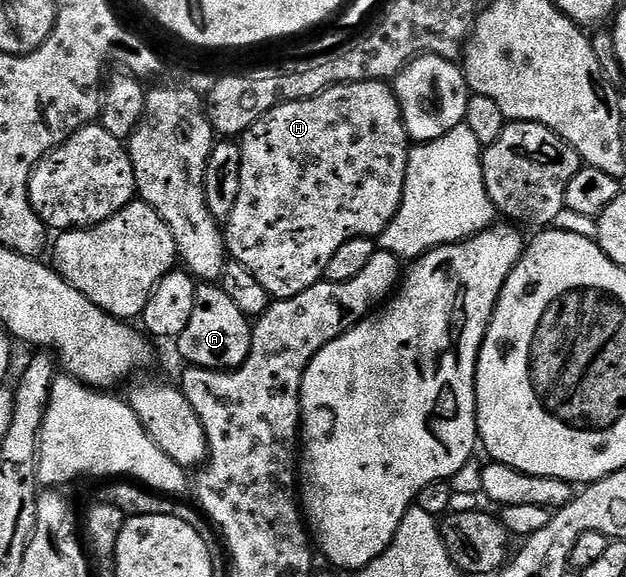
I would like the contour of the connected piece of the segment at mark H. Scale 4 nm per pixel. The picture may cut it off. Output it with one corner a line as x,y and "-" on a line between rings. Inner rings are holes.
348,82
342,86
332,86
326,92
306,100
305,102
282,102
242,138
242,192
238,192
238,204
234,204
234,212
226,223
226,241
229,255
240,265
254,272
254,280
266,288
273,299
293,298
315,282
324,278
330,260
334,260
334,252
346,244
351,238
376,238
394,220
404,199
404,185
408,175
408,155
410,139
404,127
404,117
400,101
396,98
395,89
386,82

